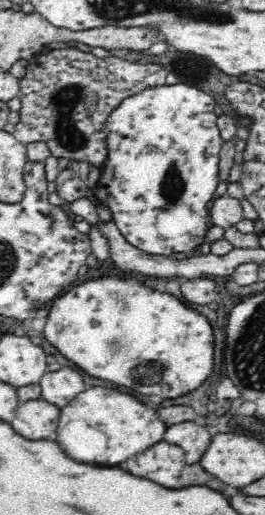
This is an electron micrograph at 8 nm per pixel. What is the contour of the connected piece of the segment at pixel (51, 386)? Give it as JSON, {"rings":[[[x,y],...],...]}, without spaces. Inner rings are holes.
{"rings":[[[71,368],[47,372],[41,377],[41,398],[61,408],[83,390],[85,390],[83,376]]]}

